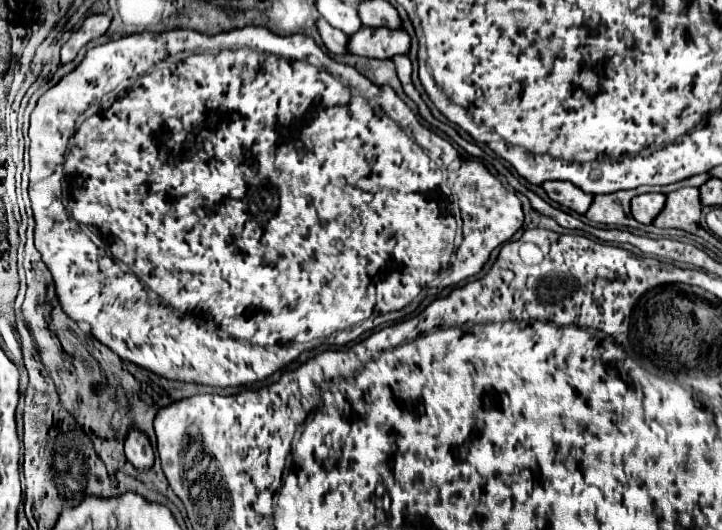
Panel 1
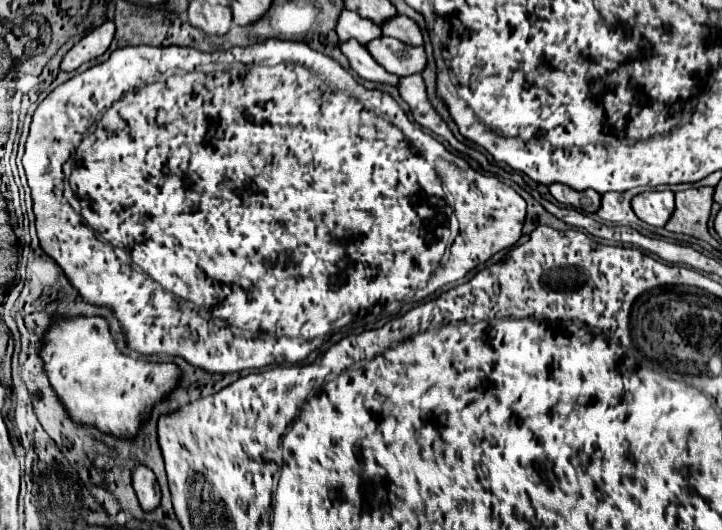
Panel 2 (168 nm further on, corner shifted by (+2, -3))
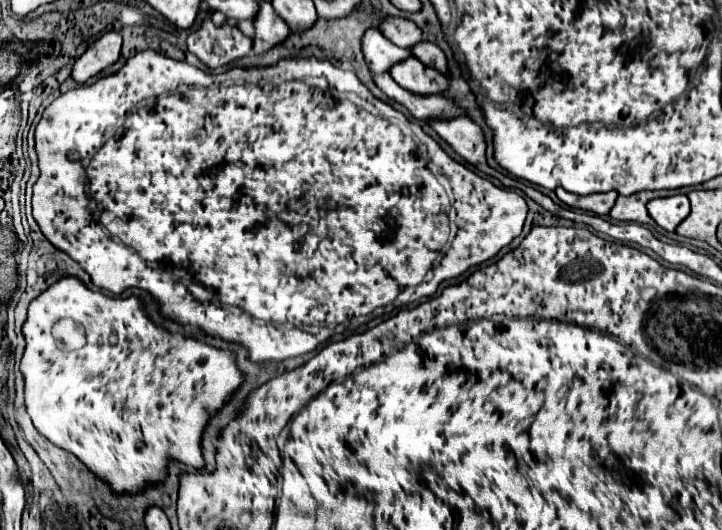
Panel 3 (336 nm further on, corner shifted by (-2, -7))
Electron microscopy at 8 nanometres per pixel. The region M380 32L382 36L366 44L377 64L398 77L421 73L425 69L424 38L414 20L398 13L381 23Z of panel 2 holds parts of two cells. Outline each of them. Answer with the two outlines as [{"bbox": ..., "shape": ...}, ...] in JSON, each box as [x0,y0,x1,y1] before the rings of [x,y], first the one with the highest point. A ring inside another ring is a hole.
[{"bbox":[380,13,424,46],"shape":[[[399,13],[384,20],[380,25],[380,32],[383,36],[396,38],[409,46],[422,46],[424,43],[417,23]]]},{"bbox":[366,35,426,77],"shape":[[[382,35],[368,42],[366,48],[377,64],[398,77],[421,73],[425,69],[426,53],[422,46],[409,46]]]}]

